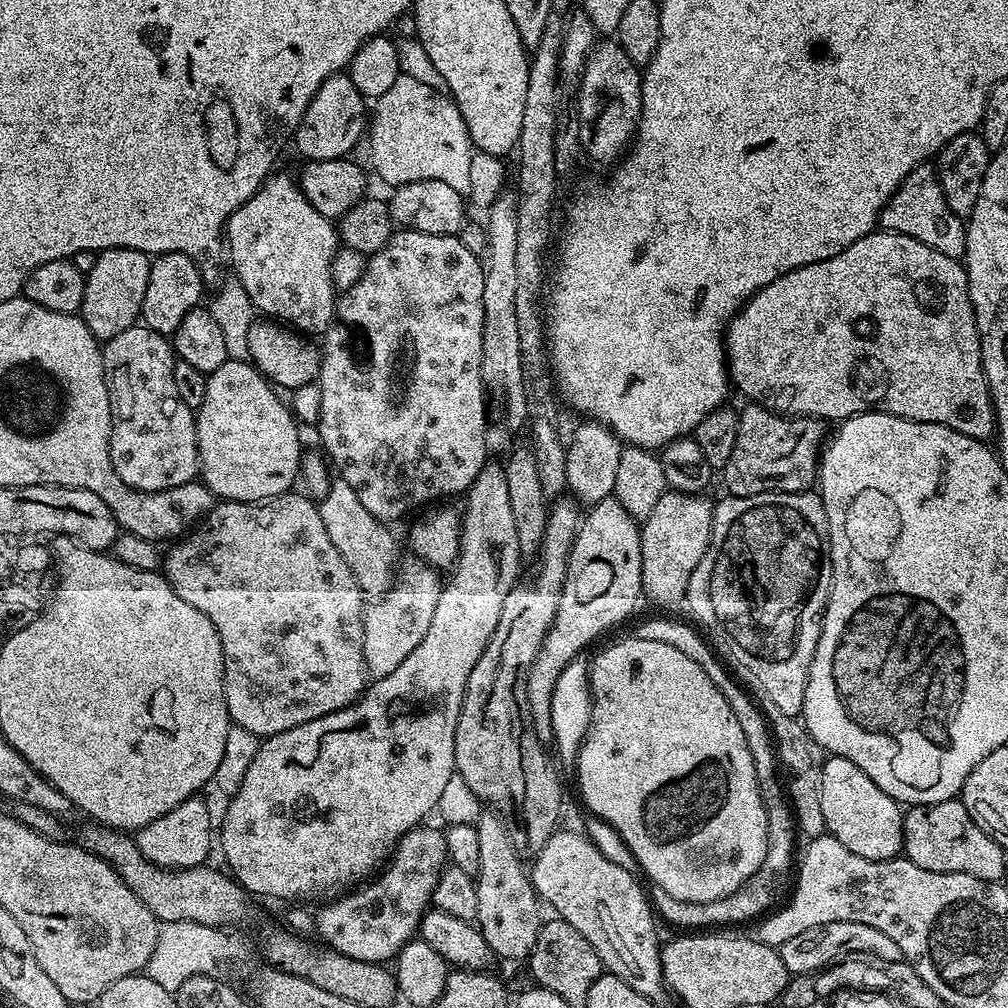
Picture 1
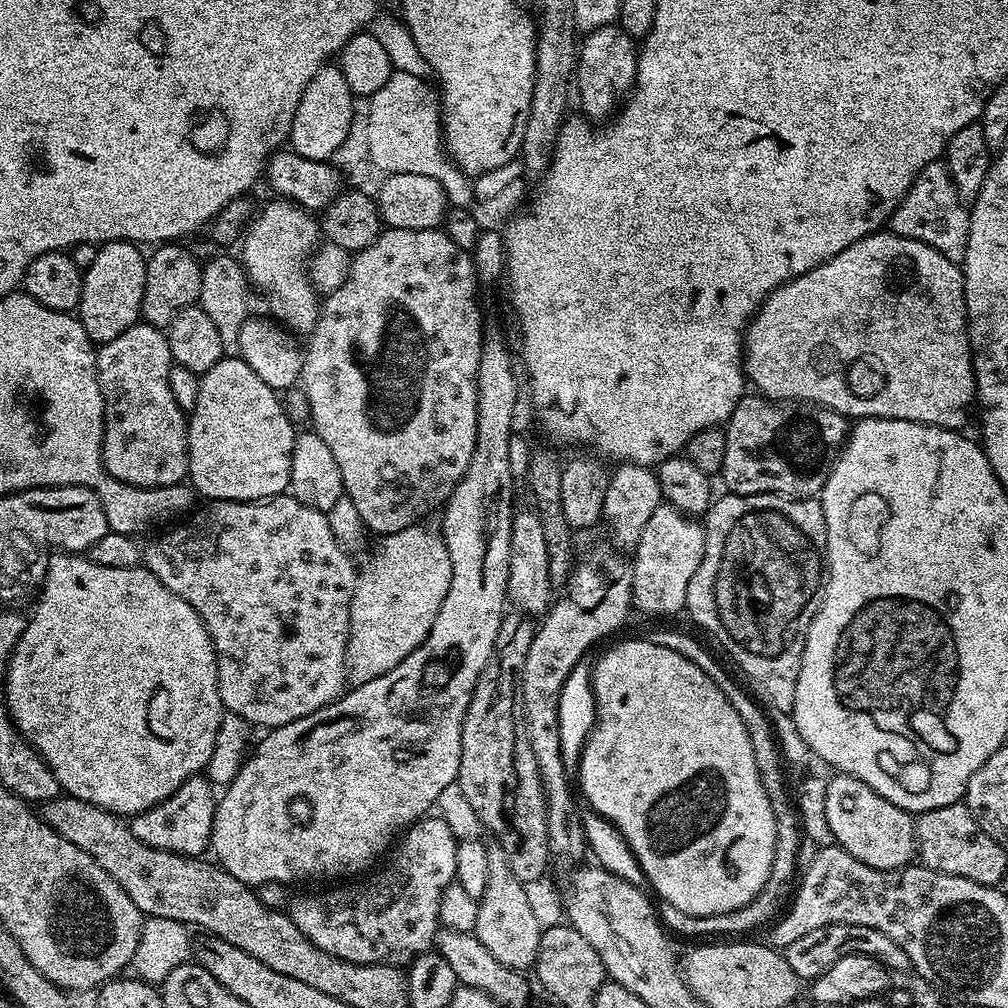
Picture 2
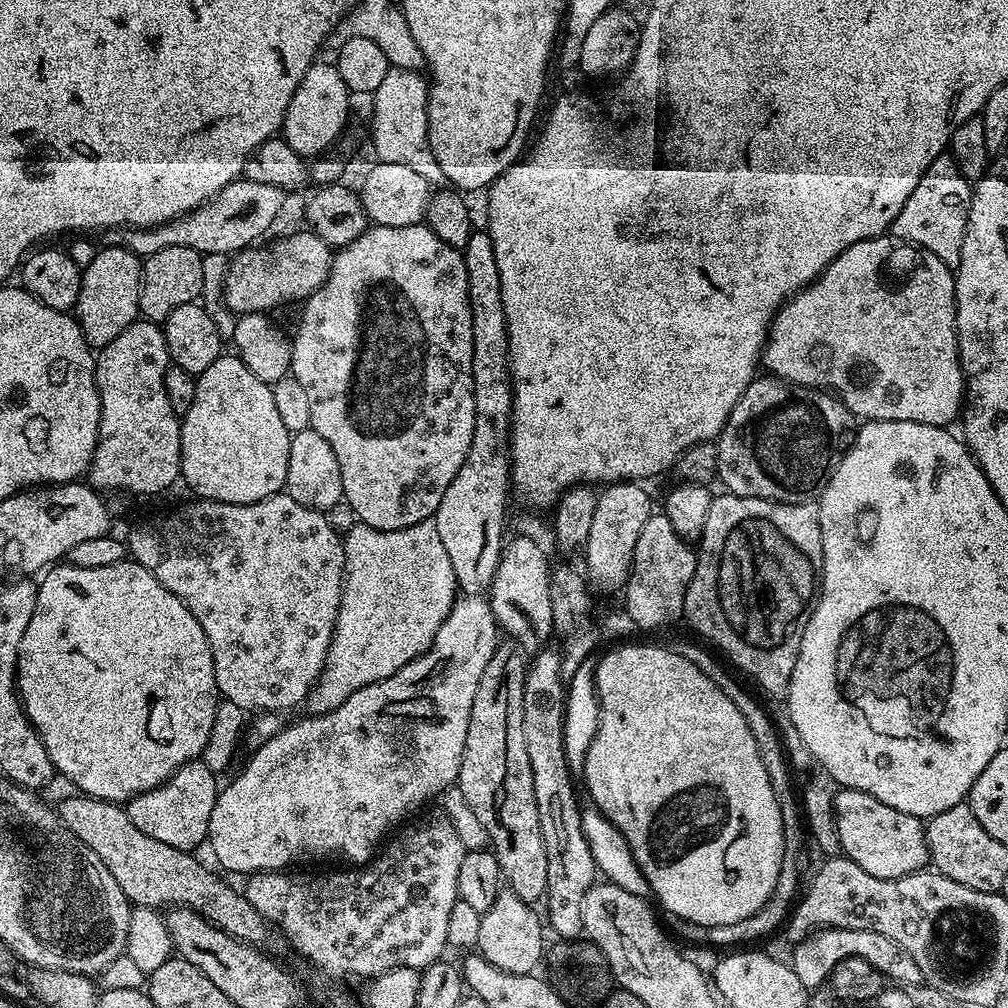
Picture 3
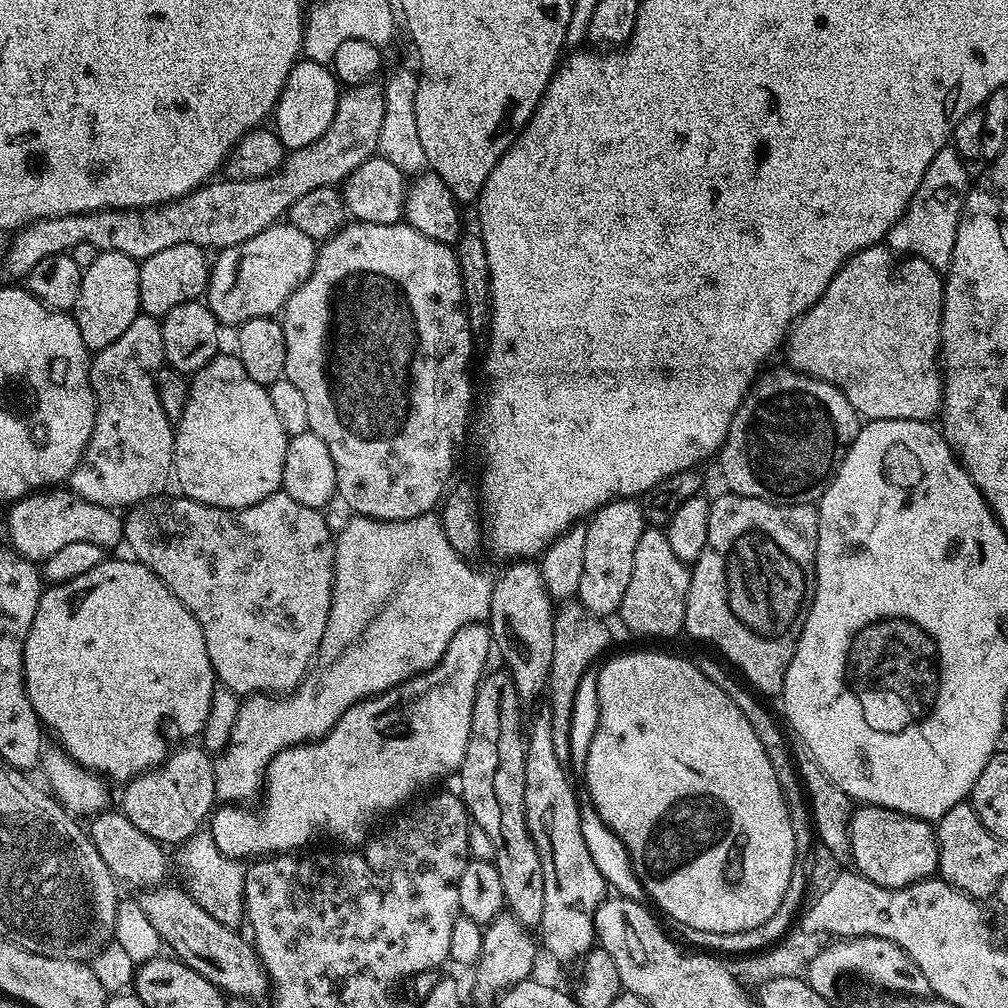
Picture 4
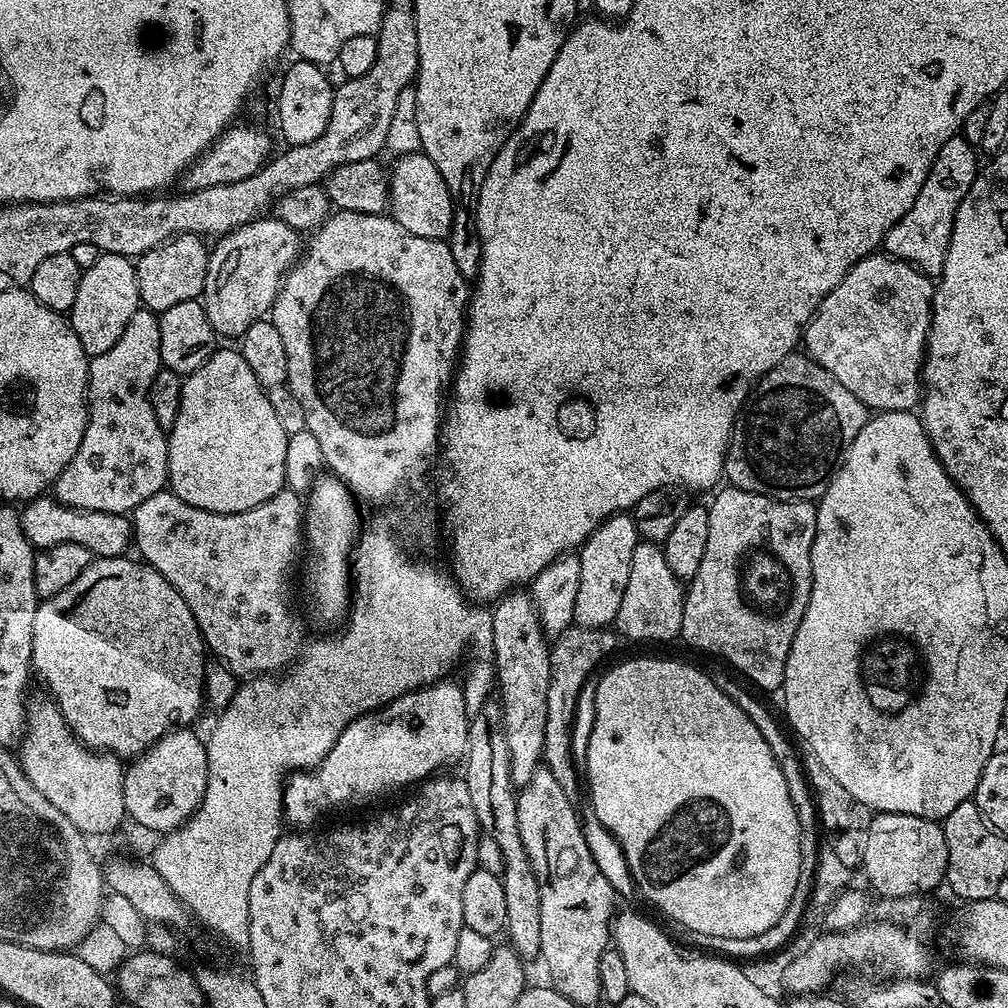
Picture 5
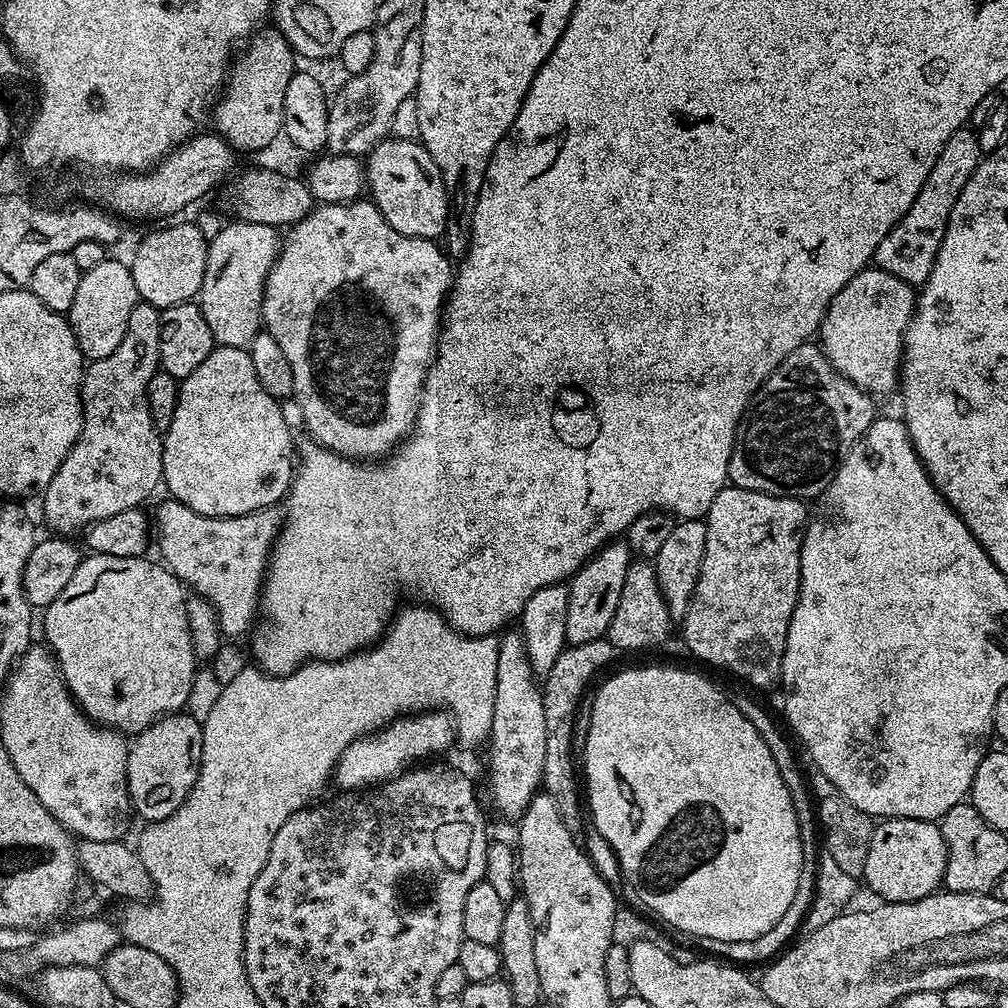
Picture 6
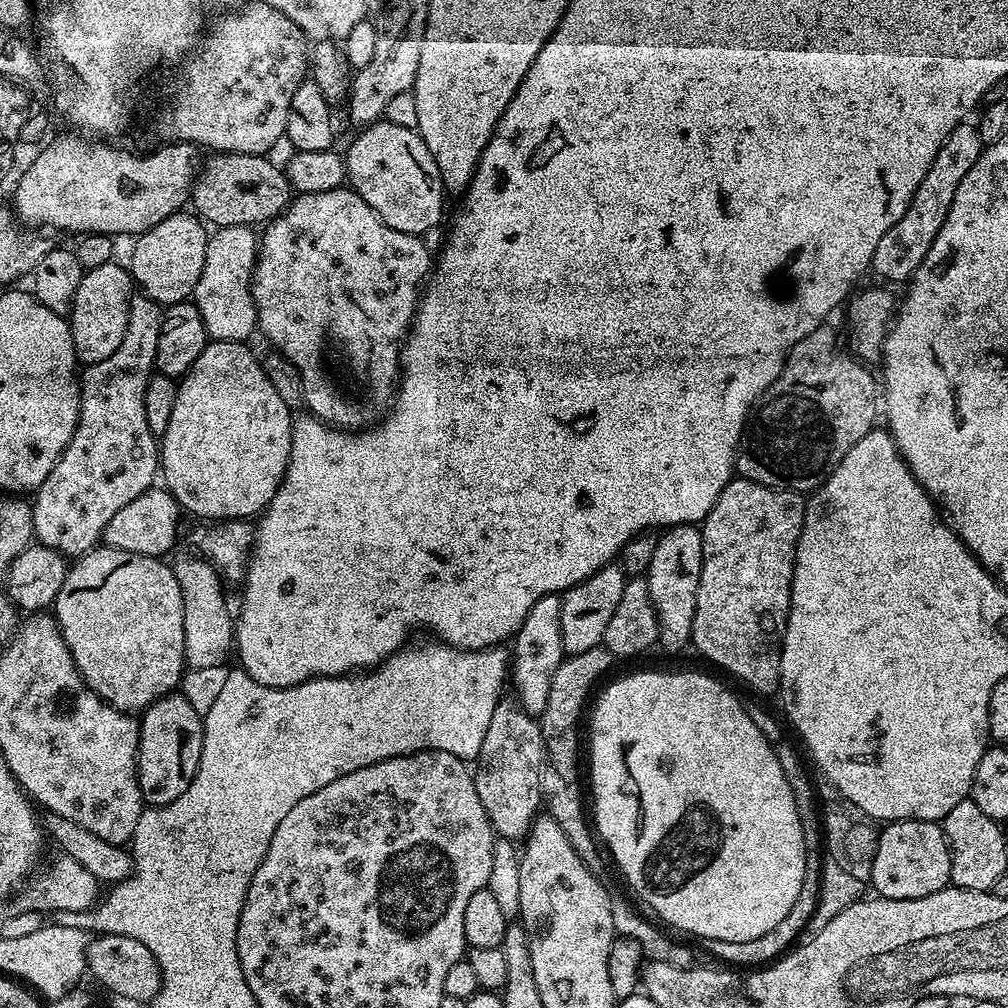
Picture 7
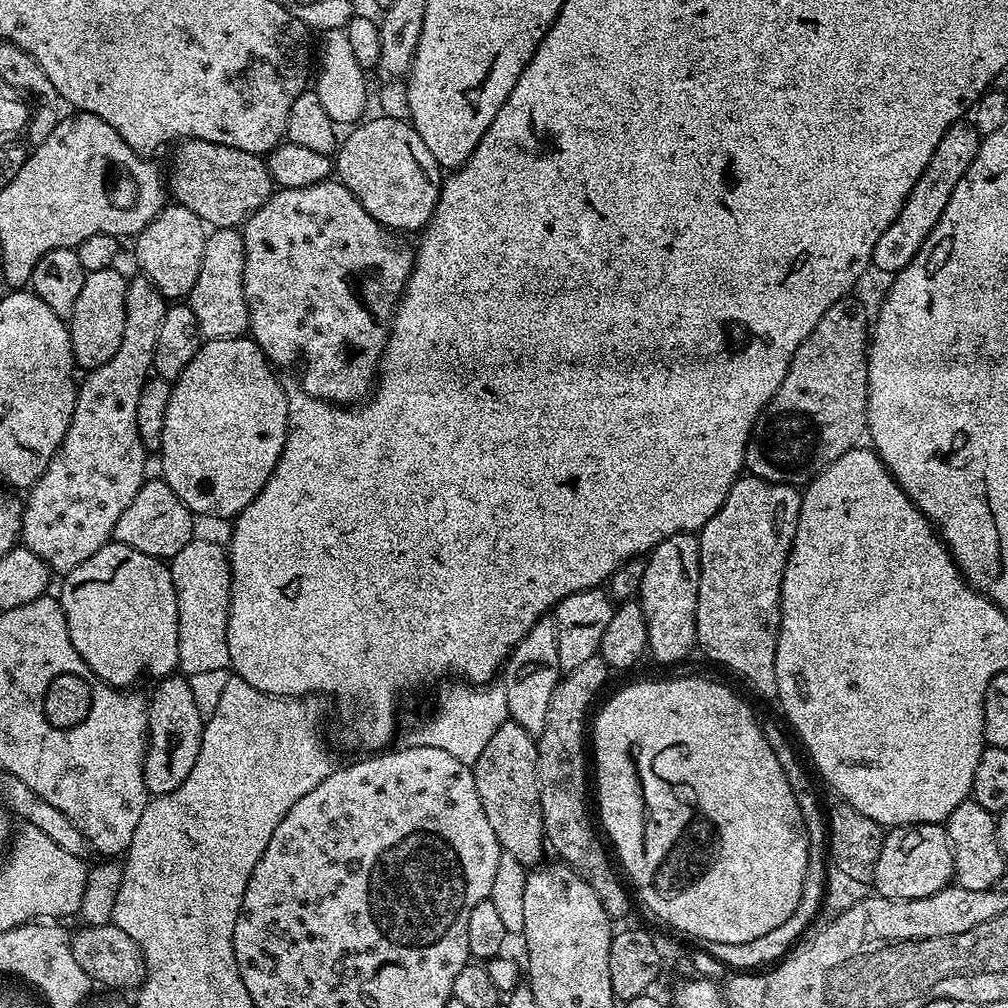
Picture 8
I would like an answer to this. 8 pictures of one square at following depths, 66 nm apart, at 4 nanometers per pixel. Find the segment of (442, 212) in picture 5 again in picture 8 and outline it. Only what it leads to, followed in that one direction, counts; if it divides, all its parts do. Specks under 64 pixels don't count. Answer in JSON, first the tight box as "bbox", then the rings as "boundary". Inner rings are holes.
{"bbox":[334,114,442,233],"boundary":[[[379,114],[373,116],[373,120],[365,119],[357,123],[349,131],[353,132],[345,140],[343,137],[339,141],[334,153],[335,179],[344,184],[346,190],[350,190],[350,194],[354,194],[358,202],[362,202],[362,210],[366,210],[366,214],[370,214],[370,218],[377,220],[385,229],[401,228],[404,232],[414,231],[415,233],[423,229],[436,208],[442,183],[441,166],[434,158],[434,154],[430,154],[426,142],[418,138],[418,130],[414,130],[408,120]]]}

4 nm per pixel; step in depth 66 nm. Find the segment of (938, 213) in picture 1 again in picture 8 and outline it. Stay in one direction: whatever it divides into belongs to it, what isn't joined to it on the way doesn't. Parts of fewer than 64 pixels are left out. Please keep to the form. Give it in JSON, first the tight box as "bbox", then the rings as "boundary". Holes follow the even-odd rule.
{"bbox":[871,122,982,274],"boundary":[[[957,122],[942,134],[938,142],[938,150],[934,150],[934,158],[922,170],[922,178],[914,182],[914,190],[906,198],[898,218],[890,222],[886,234],[878,238],[878,246],[874,246],[871,267],[880,272],[895,274],[901,272],[918,254],[922,242],[938,226],[938,218],[942,218],[942,210],[946,210],[946,202],[950,202],[950,194],[954,194],[954,186],[962,179],[962,174],[970,170],[970,162],[974,162],[974,154],[978,154],[978,146],[982,137],[980,131],[970,122]]]}

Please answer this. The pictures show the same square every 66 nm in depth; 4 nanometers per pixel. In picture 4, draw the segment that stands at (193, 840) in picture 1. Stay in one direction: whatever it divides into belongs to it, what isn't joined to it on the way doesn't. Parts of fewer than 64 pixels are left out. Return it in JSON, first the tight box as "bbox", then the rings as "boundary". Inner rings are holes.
{"bbox":[119,746,217,846],"boundary":[[[180,746],[172,751],[157,768],[145,772],[135,780],[127,781],[123,788],[124,797],[121,798],[119,807],[124,816],[130,818],[130,822],[134,822],[134,826],[138,826],[138,830],[142,830],[142,834],[154,838],[160,844],[179,846],[201,831],[214,811],[214,805],[217,803],[216,765],[213,757],[203,747]]]}

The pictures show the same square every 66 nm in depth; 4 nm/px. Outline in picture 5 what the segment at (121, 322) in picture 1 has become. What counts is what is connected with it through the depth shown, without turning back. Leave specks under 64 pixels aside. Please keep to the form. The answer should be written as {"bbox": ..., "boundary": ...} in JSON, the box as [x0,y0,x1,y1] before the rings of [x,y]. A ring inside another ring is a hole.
{"bbox":[70,253,141,358],"boundary":[[[100,253],[94,266],[83,269],[78,282],[78,298],[74,298],[74,306],[70,313],[70,323],[74,334],[78,334],[78,342],[82,342],[82,350],[90,358],[98,354],[106,354],[118,338],[122,338],[122,330],[126,330],[126,322],[141,308],[138,278],[135,263],[129,257]]]}

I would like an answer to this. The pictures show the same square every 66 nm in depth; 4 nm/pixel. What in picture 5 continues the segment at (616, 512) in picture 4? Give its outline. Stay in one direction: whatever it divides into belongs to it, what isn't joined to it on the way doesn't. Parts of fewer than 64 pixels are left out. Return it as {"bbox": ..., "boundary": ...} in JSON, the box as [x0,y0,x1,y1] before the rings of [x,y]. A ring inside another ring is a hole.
{"bbox":[574,514,641,628],"boundary":[[[621,514],[599,524],[591,538],[580,545],[578,602],[574,602],[574,621],[579,627],[608,628],[615,621],[618,606],[622,606],[622,594],[626,594],[626,581],[630,578],[634,546],[641,543],[641,540],[633,517]]]}

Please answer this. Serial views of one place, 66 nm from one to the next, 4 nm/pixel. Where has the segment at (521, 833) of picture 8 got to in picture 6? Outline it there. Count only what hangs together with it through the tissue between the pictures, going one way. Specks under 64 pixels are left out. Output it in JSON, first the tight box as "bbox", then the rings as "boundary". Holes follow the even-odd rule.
{"bbox":[487,631,546,822],"boundary":[[[505,631],[499,637],[498,682],[494,690],[492,735],[487,748],[488,784],[492,787],[492,800],[502,815],[516,822],[542,788],[546,758],[546,710],[544,694],[530,666],[523,635],[512,631]]]}

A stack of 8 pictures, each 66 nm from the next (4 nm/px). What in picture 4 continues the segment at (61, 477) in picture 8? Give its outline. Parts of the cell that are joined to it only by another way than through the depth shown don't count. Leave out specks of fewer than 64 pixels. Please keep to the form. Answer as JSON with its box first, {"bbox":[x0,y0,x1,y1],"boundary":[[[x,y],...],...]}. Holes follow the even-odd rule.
{"bbox":[66,315,176,510],"boundary":[[[139,315],[134,318],[134,322],[130,322],[130,327],[124,331],[119,338],[110,342],[110,346],[106,346],[102,351],[95,353],[91,357],[92,369],[90,370],[90,382],[92,383],[92,392],[96,395],[96,421],[94,422],[94,430],[90,434],[90,442],[86,446],[86,450],[82,454],[82,458],[78,462],[78,466],[72,471],[68,477],[66,484],[72,493],[82,497],[86,502],[97,504],[103,508],[113,510],[124,510],[133,504],[143,504],[146,500],[159,497],[160,492],[167,486],[168,480],[173,479],[174,469],[172,467],[172,459],[174,458],[174,446],[176,445],[176,433],[174,431],[173,421],[166,418],[166,413],[162,410],[162,402],[158,402],[158,390],[156,389],[156,375],[160,368],[165,367],[164,347],[162,346],[162,330],[160,329],[160,320],[155,316]]]}

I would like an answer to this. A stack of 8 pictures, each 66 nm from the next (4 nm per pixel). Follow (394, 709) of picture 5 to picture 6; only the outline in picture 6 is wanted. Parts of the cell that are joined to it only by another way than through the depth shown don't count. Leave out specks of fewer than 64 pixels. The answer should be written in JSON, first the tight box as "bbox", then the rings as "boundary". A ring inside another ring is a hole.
{"bbox":[334,710,456,790],"boundary":[[[429,710],[405,714],[379,732],[372,732],[361,740],[355,740],[337,762],[334,780],[335,783],[340,783],[339,787],[344,790],[370,788],[383,784],[385,780],[393,780],[400,773],[409,771],[429,758],[439,757],[436,756],[439,752],[446,751],[451,744],[456,743],[456,726],[447,711]]]}

